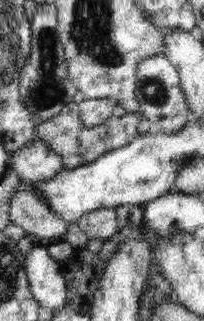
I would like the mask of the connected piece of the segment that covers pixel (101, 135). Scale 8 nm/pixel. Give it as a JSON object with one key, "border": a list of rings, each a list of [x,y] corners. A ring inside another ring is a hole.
{"border":[[[74,101],[63,106],[61,112],[49,120],[37,122],[35,137],[42,140],[53,154],[62,157],[65,169],[72,170],[78,166],[95,162],[100,156],[117,150],[131,142],[137,134],[138,124],[141,122],[143,114],[140,111],[127,111],[121,117],[111,115],[103,124],[84,128],[80,124],[80,109]]]}

